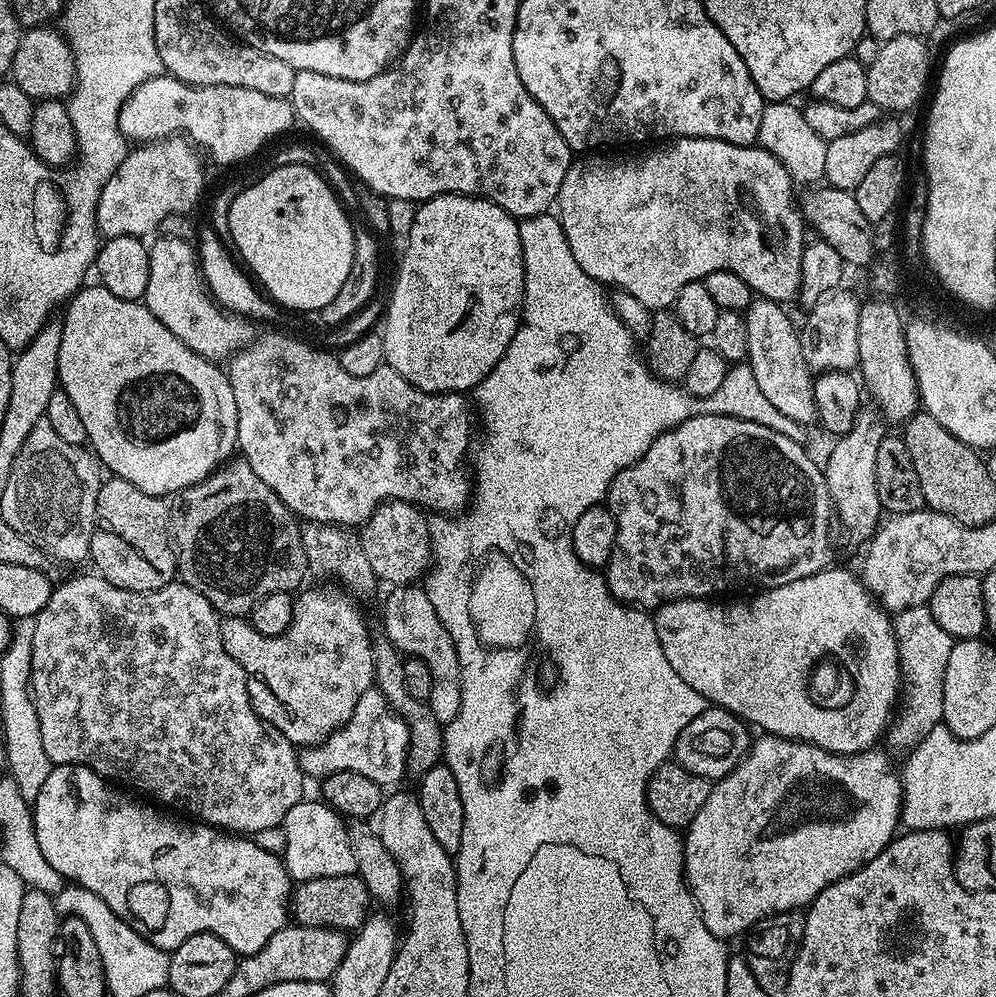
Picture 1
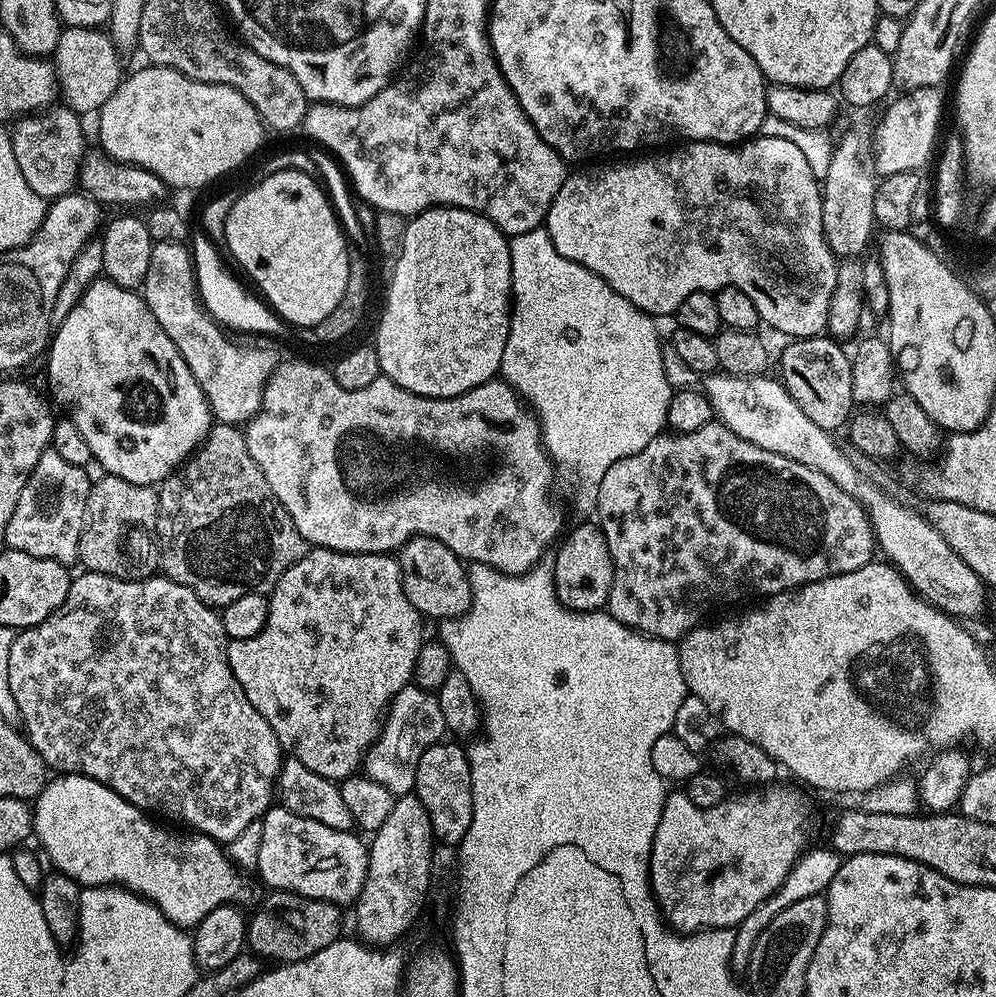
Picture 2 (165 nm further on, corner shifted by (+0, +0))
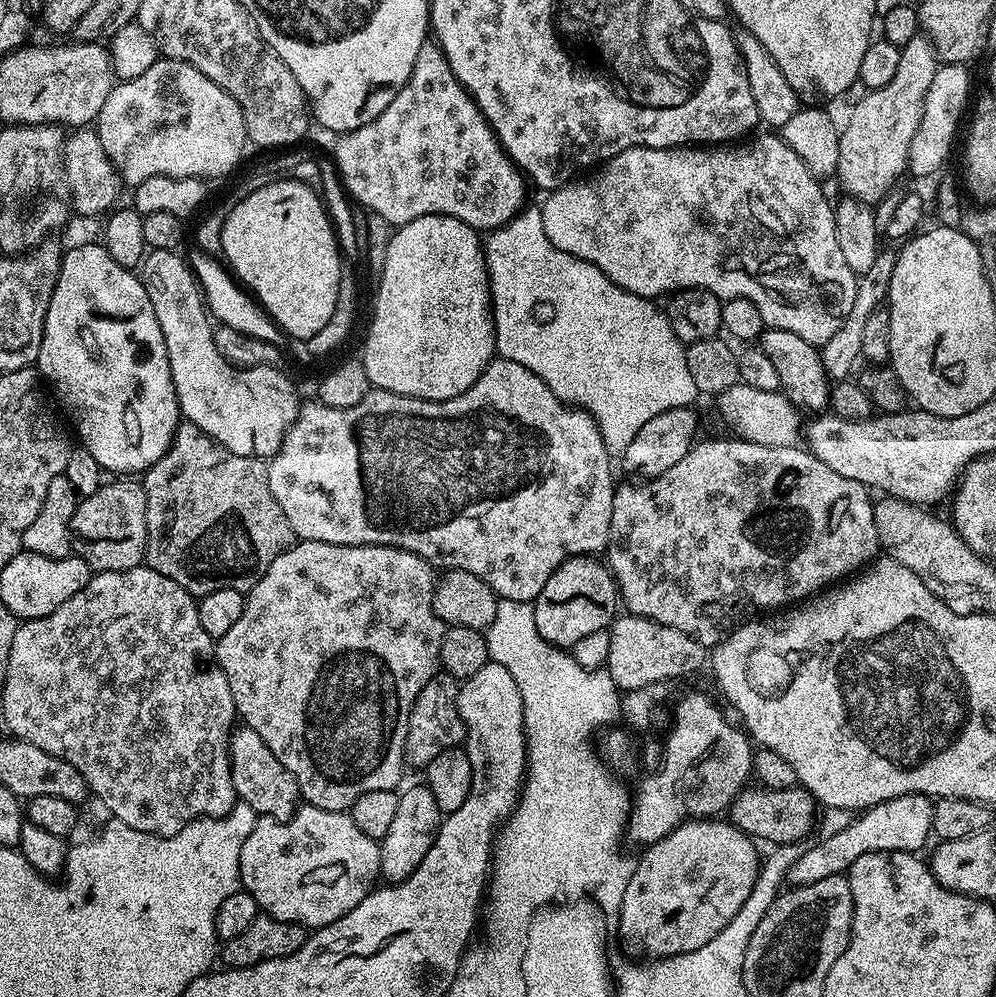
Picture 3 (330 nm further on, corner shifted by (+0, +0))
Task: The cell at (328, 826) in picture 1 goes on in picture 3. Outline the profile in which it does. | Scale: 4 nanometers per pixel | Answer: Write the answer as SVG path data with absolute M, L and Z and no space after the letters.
M313 804L297 807L288 820L259 817L246 842L242 842L240 851L240 882L243 891L254 898L257 909L275 920L301 924L305 930L325 928L350 914L350 910L354 910L354 906L358 906L358 902L372 891L379 876L379 843L366 838L366 834L354 826L348 812L322 810Z

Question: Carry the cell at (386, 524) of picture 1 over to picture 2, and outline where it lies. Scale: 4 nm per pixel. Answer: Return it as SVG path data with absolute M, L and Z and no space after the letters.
M429 536L410 538L398 550L400 572L404 575L406 598L429 621L453 620L466 614L472 605L472 586L465 561L454 554L442 542Z

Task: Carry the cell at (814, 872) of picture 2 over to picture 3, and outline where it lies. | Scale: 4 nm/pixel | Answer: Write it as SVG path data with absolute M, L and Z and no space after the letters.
M906 794L873 808L863 809L860 820L829 834L817 844L809 843L799 858L788 870L787 883L792 886L819 882L821 878L843 876L857 858L871 852L910 852L919 853L920 847L933 835L934 822L933 801L922 794Z

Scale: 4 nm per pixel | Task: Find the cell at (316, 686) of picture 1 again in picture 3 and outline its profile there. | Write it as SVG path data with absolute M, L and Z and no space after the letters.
M300 540L270 562L270 570L258 578L256 585L244 597L242 618L238 618L234 627L216 640L216 660L222 666L222 674L226 674L226 682L230 682L237 717L250 730L254 730L254 734L258 734L258 738L270 746L274 758L278 758L278 762L282 762L282 766L294 774L294 782L298 782L304 804L313 804L316 808L331 812L348 812L352 804L358 802L362 794L370 794L370 790L396 790L401 787L400 779L406 769L404 747L410 710L418 694L422 694L424 687L441 671L440 651L446 625L434 614L432 599L437 577L432 576L432 572L433 565L418 554L401 548L381 544L331 544Z

